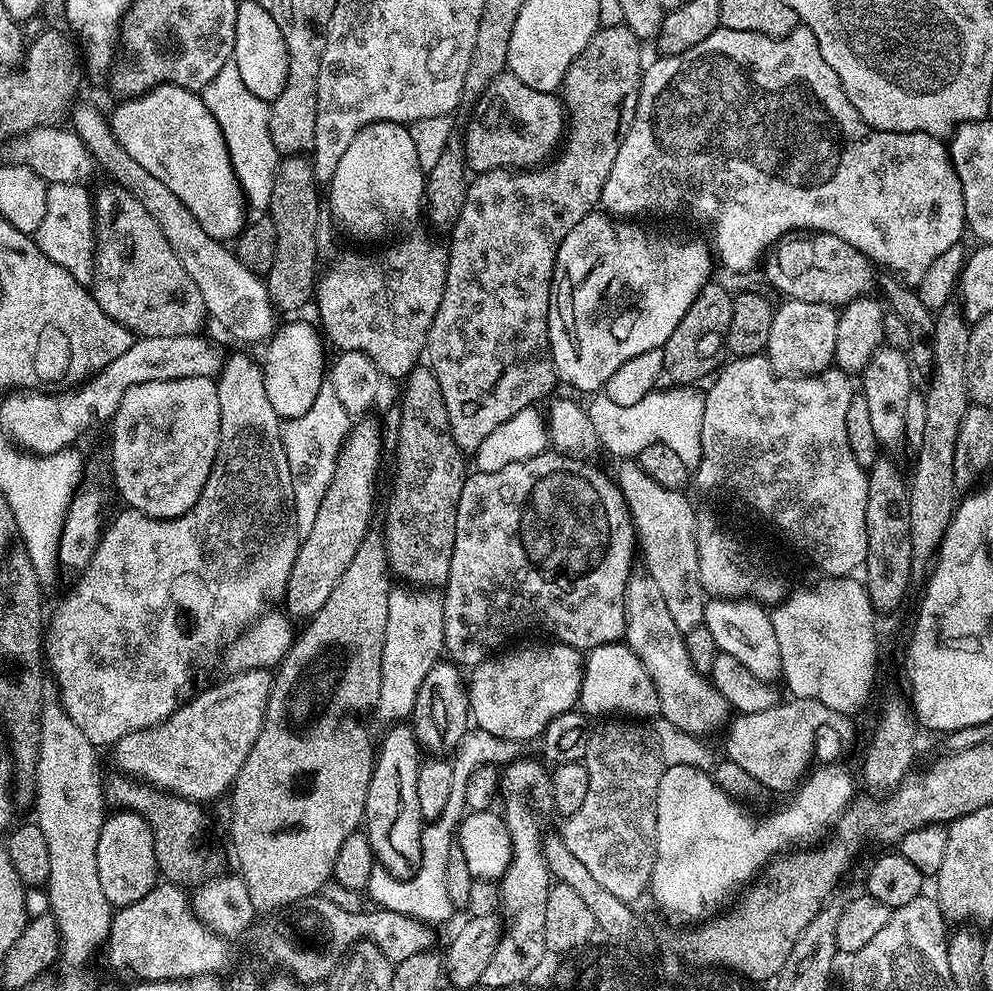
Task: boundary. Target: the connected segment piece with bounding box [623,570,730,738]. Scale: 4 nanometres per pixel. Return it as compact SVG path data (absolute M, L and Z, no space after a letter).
M647 570L633 571L626 582L623 639L653 680L660 703L659 715L665 721L695 738L704 738L707 732L720 727L723 729L729 723L730 709L726 698L722 698L705 673L694 670L684 636L678 626L674 626L670 609L666 607L654 578Z

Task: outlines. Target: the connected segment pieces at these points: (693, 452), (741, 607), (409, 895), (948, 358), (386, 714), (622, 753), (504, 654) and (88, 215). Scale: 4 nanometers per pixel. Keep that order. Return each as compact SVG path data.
M669 387L669 392L652 391L634 406L628 406L628 414L622 414L622 434L636 432L637 445L645 448L651 444L665 444L682 458L682 466L695 470L700 465L702 446L702 414L704 413L703 395L680 396L681 389Z
M712 598L704 606L703 627L714 634L714 642L719 651L738 658L754 678L765 682L776 682L782 676L782 650L778 650L778 634L775 619L765 605L751 599L722 600Z
M460 800L456 804L446 804L446 810L437 820L424 824L424 832L420 835L422 846L422 862L413 876L401 878L376 866L370 874L366 887L367 894L372 895L372 900L377 909L386 909L397 912L403 916L409 916L415 920L421 920L429 926L437 926L443 920L448 920L454 914L454 908L450 900L449 891L446 890L446 858L448 858L450 846L458 832L458 825L466 814L460 811Z
M949 302L939 309L936 329L932 335L932 345L936 362L931 369L932 389L927 389L926 431L922 433L922 446L915 453L916 466L910 472L908 501L910 502L910 542L913 553L935 553L942 538L956 515L958 495L954 470L954 446L958 446L958 426L962 426L962 414L966 414L970 403L966 386L966 354L968 353L968 333L961 309Z
M396 586L388 594L386 630L380 647L380 685L375 715L387 722L404 722L412 715L414 698L422 678L441 659L444 652L444 602L435 591Z
M636 722L624 723L628 724L604 724L601 728L598 728L598 726L592 728L590 746L586 746L586 754L582 761L586 766L586 774L590 774L590 787L586 790L586 798L583 800L582 806L578 806L578 810L574 810L574 814L563 821L564 829L562 829L562 835L567 849L570 850L570 854L574 854L574 858L578 862L582 862L582 866L586 866L586 870L590 870L590 874L605 890L610 890L610 894L614 894L614 898L622 898L622 902L632 904L636 902L636 899L643 892L645 895L649 891L652 883L652 871L654 870L654 862L656 861L656 803L658 802L658 782L662 782L665 765L660 749L657 748L657 741L651 735L648 737L647 730L639 728L641 725Z
M555 642L536 643L540 644L532 644L529 648L513 647L493 654L471 669L466 687L475 727L498 738L535 741L558 714L577 707L585 666L581 649Z
M48 184L46 214L34 233L37 246L58 262L75 280L88 282L92 279L92 257L96 250L96 218L94 200L84 184Z

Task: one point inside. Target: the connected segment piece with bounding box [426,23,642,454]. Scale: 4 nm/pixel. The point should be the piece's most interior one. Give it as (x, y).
(488, 346)

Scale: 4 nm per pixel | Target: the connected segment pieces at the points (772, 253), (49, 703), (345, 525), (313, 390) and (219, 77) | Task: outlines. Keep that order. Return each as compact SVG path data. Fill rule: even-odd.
M825 232L783 236L763 257L763 268L774 291L781 292L781 297L802 302L843 306L869 295L873 291L871 288L878 284L876 270L868 257L850 246L850 242L842 242L842 238Z
M45 699L40 710L40 750L36 759L36 794L34 797L36 816L34 816L34 822L45 834L47 849L50 852L50 874L46 883L46 891L49 898L50 915L55 918L60 931L60 960L63 963L68 963L72 968L82 967L99 948L101 951L105 947L114 911L111 902L102 890L102 882L98 882L98 834L102 834L102 826L106 815L106 788L102 783L102 776L100 780L100 764L96 761L96 752L98 752L97 745L92 744L90 738L86 738L86 734L82 734L78 722L74 722L74 718L70 718L70 714L66 712L59 699Z
M364 418L353 423L348 429L348 434L344 438L344 444L340 447L340 453L336 459L336 469L334 478L326 490L326 498L322 498L322 506L318 506L318 514L314 517L314 522L303 533L300 541L300 549L296 551L294 558L294 570L290 570L288 579L288 589L284 591L282 597L283 607L289 617L304 616L311 618L326 606L326 598L330 598L330 593L334 591L334 586L338 586L338 578L354 562L354 553L358 551L358 546L362 546L364 535L373 527L372 507L376 504L376 475L380 472L380 455L386 452L382 439L382 428L376 424L372 418Z
M302 320L286 325L283 323L265 345L267 348L261 368L266 396L282 420L293 420L306 414L325 381L324 342L319 331L313 328Z
M229 62L218 70L214 82L210 82L203 90L204 105L220 127L226 142L226 150L230 154L230 162L234 174L240 183L247 203L256 210L267 209L270 194L274 194L274 174L282 159L279 150L270 142L270 126L268 125L269 101L258 98L246 90L246 82L242 82L242 74L238 74L238 66Z

